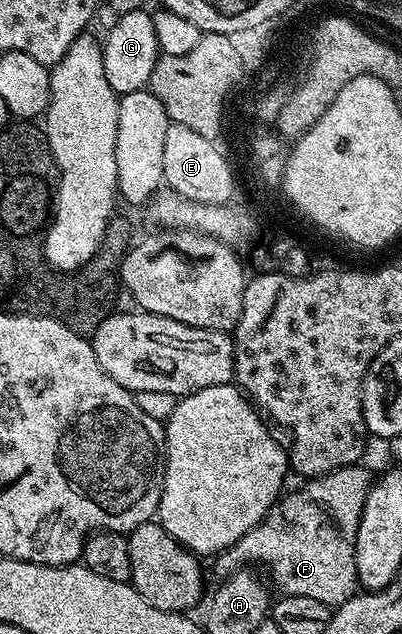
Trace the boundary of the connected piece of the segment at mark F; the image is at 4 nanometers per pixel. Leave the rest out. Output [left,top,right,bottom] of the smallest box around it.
[214,464,373,606]

